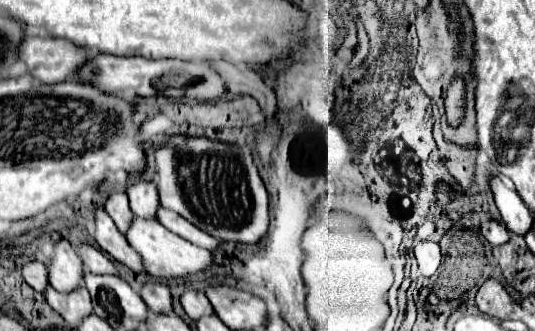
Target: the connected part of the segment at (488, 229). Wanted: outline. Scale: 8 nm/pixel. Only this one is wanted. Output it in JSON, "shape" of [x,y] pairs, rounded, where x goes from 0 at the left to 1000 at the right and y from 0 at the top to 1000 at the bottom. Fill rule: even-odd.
{"shape":[[[901,662],[897,698],[901,698],[901,710],[908,716],[908,728],[912,728],[916,740],[938,740],[938,734],[950,728],[946,680],[935,674],[935,668],[923,668],[923,662]]]}

